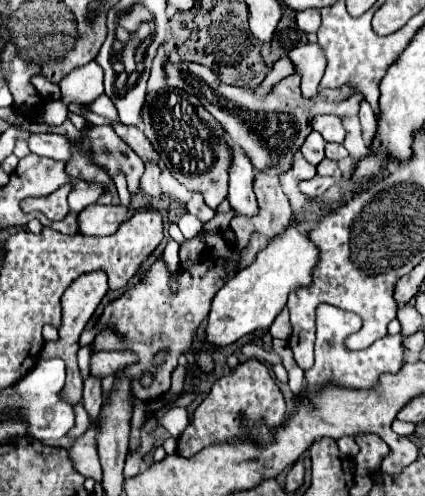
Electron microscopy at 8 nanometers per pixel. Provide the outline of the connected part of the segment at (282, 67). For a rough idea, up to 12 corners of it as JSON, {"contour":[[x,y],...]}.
{"contour":[[287,58],[275,62],[273,70],[261,82],[261,90],[269,94],[285,76],[293,74]]}

